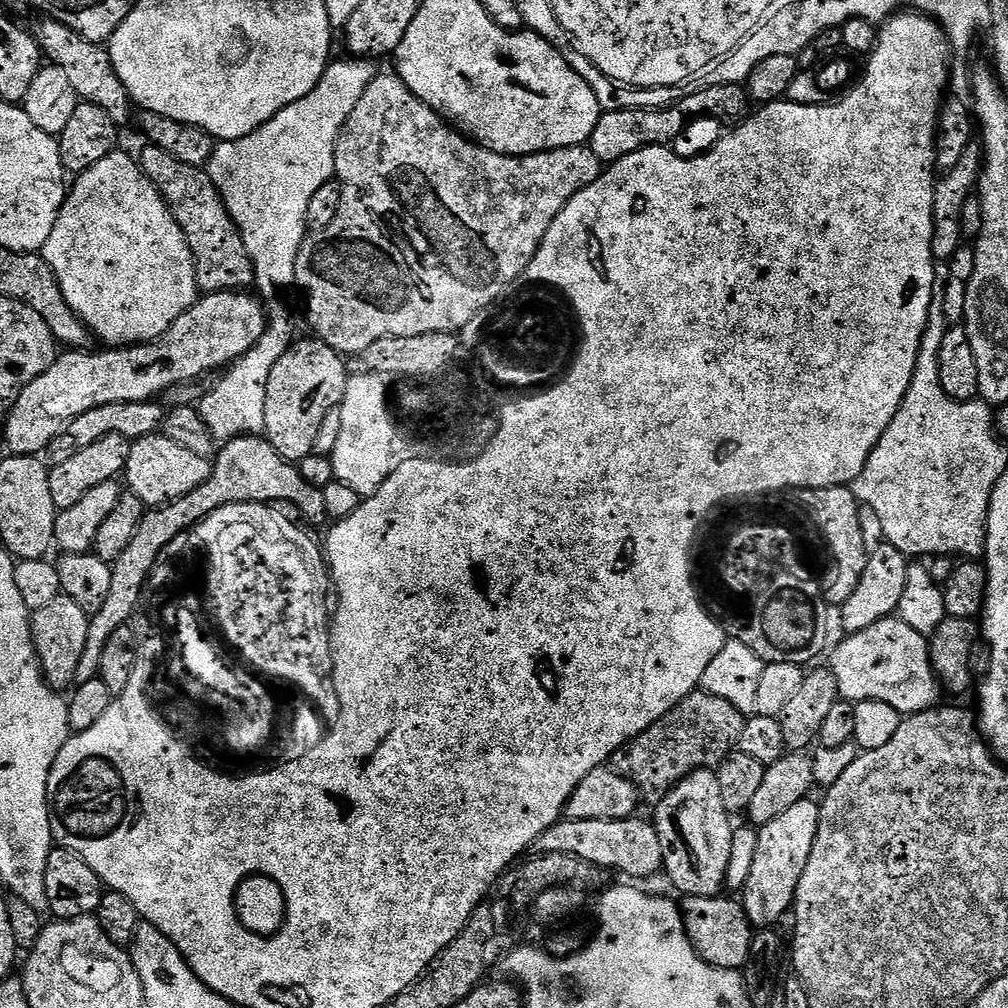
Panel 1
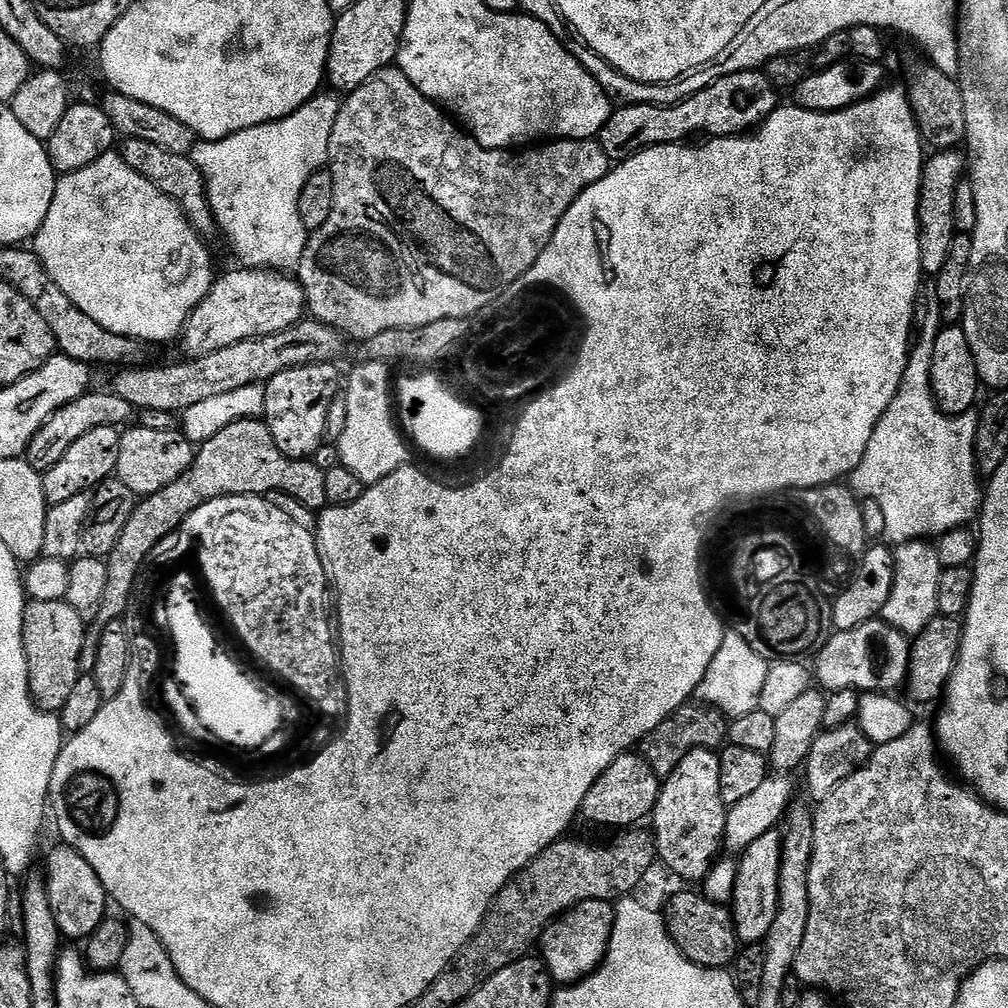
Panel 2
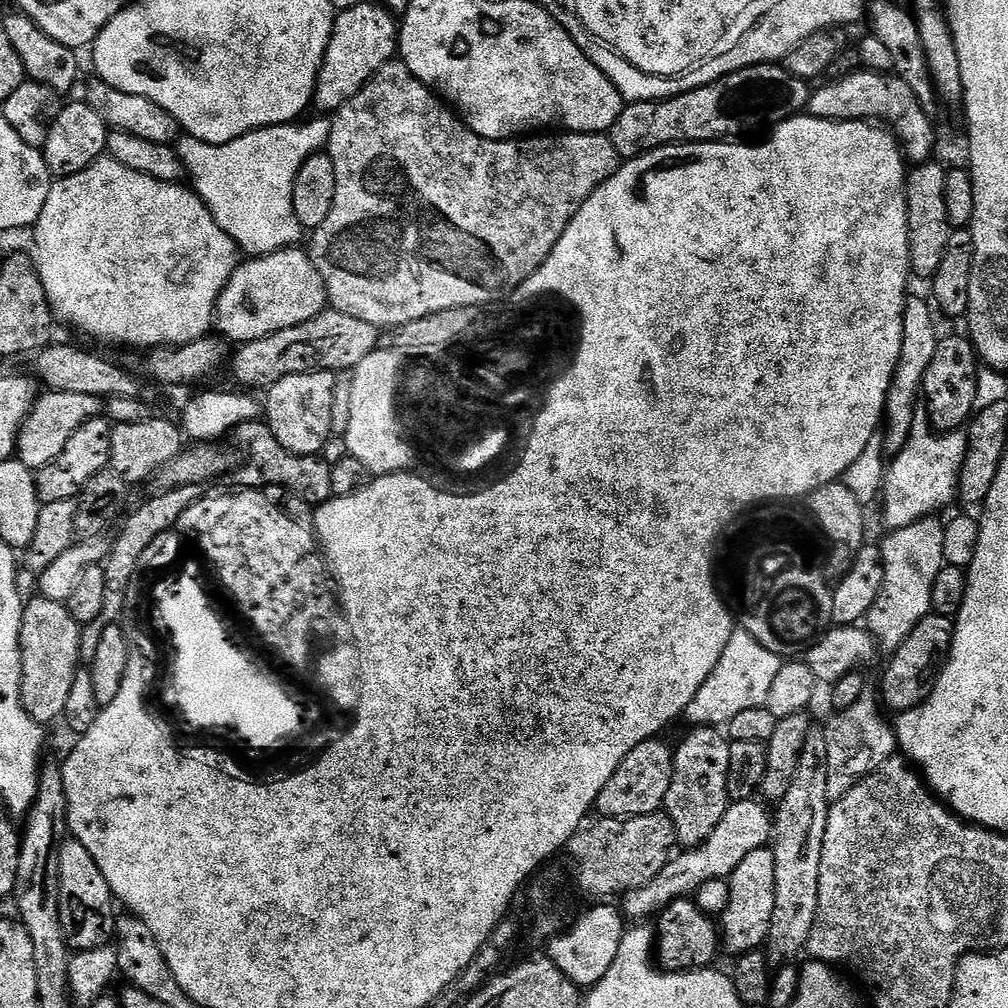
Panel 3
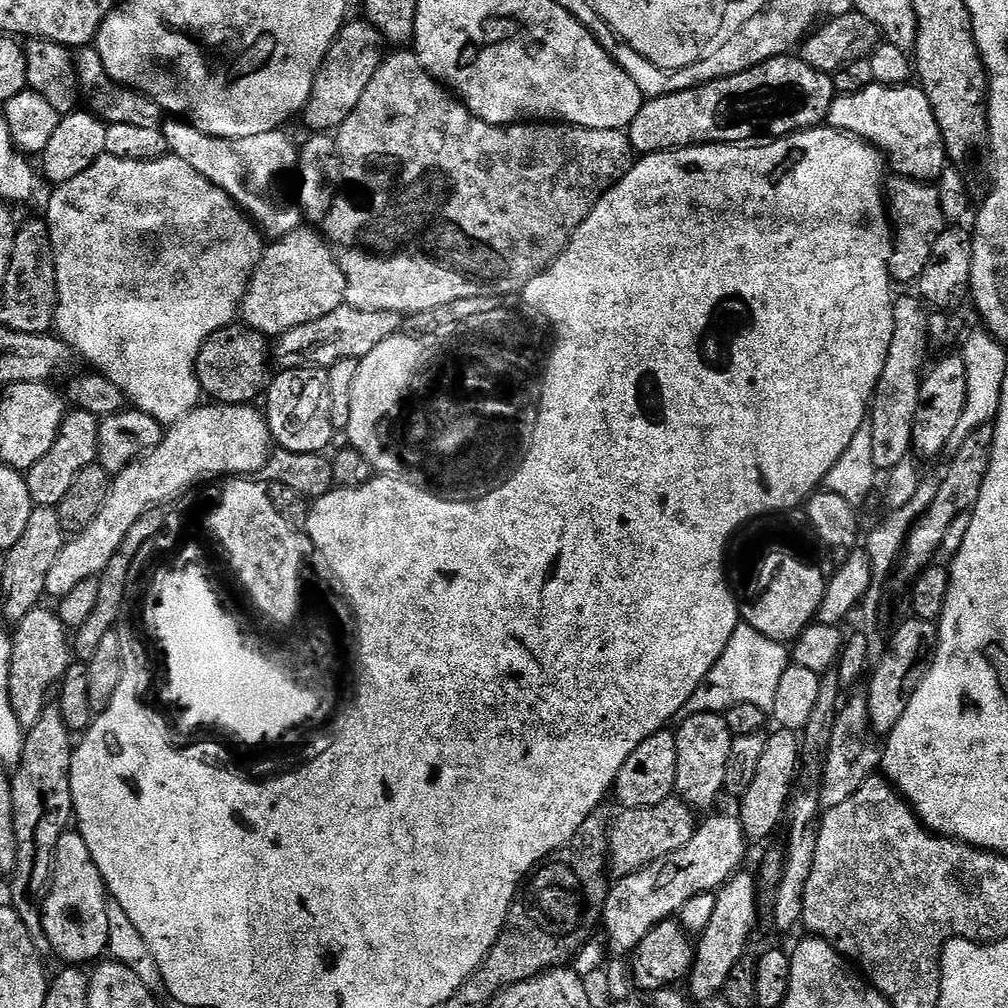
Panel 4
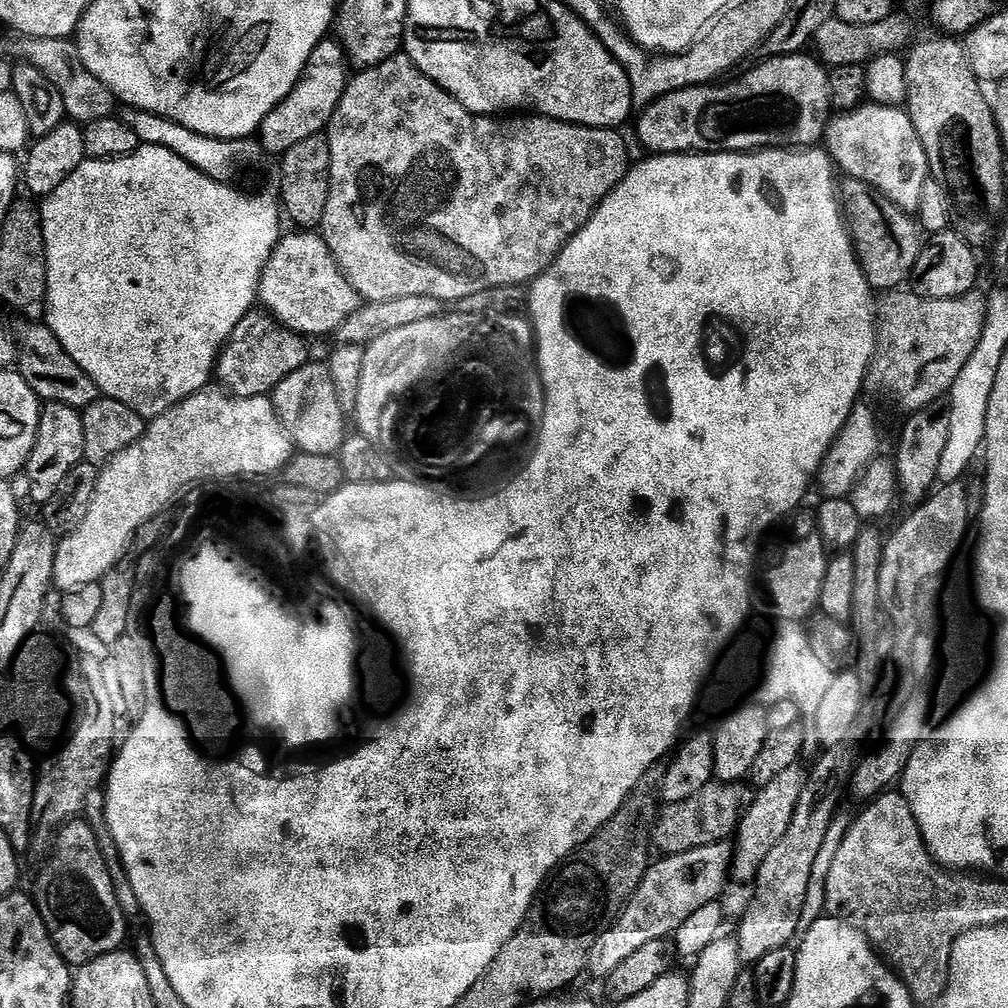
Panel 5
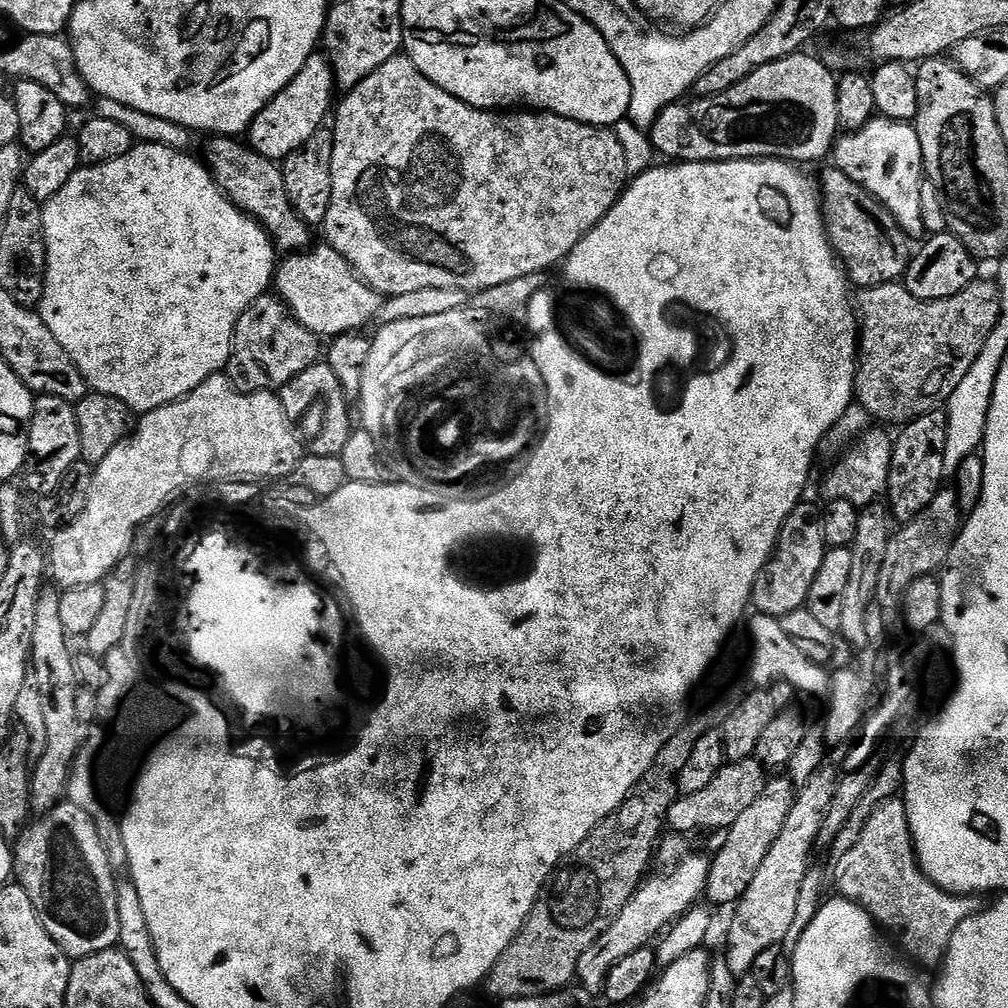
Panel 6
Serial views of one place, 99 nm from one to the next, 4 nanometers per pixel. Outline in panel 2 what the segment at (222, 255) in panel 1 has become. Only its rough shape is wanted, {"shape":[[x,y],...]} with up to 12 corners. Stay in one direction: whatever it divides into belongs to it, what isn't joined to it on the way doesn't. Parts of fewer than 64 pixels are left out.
{"shape":[[129,136],[120,157],[174,198],[201,236],[218,229],[192,157]]}

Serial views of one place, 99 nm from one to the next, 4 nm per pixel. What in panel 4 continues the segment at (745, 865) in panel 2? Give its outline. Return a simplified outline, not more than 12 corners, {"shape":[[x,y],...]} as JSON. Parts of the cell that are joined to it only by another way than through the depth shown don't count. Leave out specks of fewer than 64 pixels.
{"shape":[[741,870],[715,893],[695,941],[693,1001],[719,997],[760,916],[758,880]]}

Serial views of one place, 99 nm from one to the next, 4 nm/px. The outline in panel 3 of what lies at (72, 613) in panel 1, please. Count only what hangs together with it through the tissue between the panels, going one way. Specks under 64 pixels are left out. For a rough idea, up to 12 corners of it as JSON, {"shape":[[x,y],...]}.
{"shape":[[33,595],[20,627],[20,701],[61,719],[81,671],[67,603]]}

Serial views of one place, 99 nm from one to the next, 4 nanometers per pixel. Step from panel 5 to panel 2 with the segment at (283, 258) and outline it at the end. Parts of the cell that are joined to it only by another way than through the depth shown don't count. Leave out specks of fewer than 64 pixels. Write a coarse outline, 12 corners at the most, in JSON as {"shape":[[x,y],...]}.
{"shape":[[240,266],[182,333],[185,357],[278,334],[305,319],[304,287]]}

